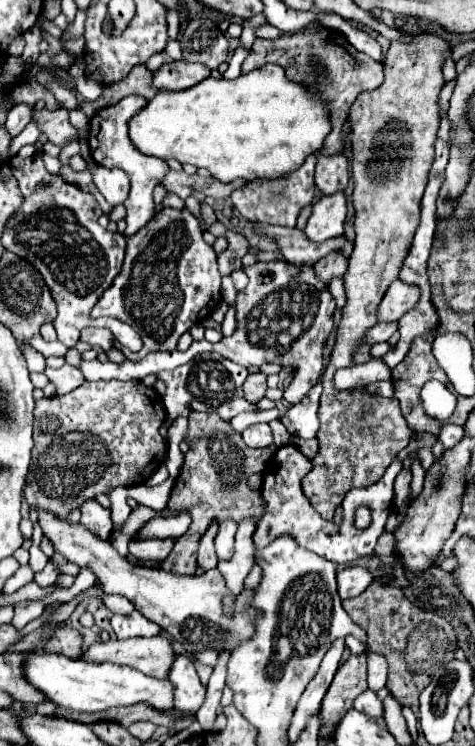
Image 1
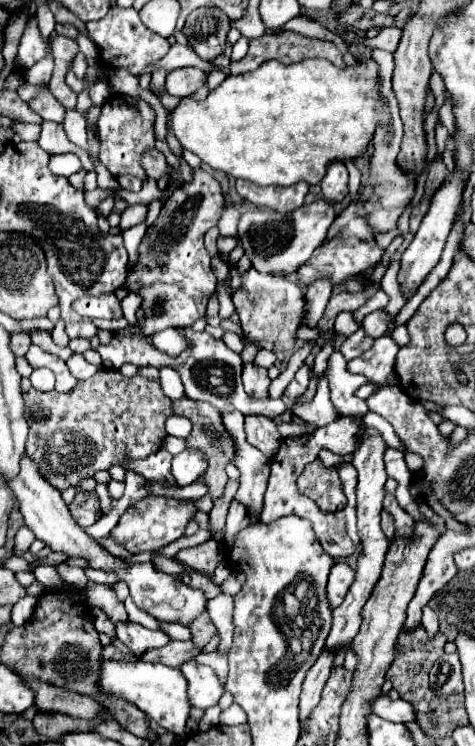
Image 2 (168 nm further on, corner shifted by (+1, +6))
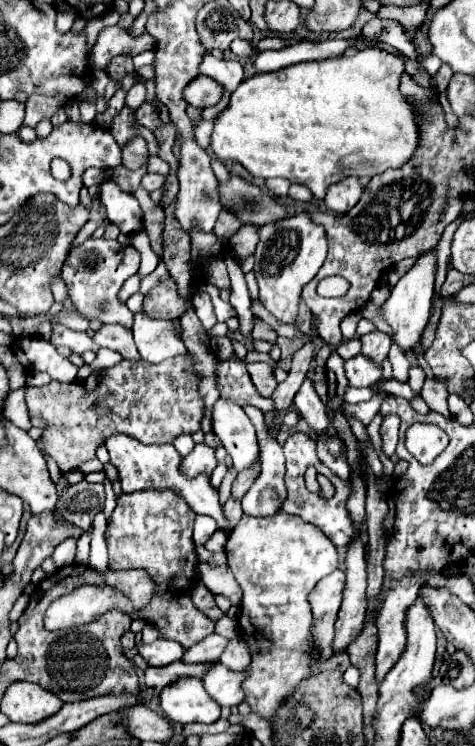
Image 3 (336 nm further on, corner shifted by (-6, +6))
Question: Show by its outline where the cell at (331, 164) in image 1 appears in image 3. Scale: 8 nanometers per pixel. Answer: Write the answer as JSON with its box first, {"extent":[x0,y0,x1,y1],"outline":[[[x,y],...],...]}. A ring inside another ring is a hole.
{"extent":[324,177,362,213],"outline":[[[348,177],[328,189],[324,203],[334,213],[348,213],[358,203],[360,195],[362,195],[362,187],[360,187],[358,179]]]}

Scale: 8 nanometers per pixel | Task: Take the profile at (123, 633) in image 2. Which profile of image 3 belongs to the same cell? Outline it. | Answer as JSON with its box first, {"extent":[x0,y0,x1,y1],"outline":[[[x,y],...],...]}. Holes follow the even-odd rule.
{"extent":[140,639,184,667],"outline":[[[156,639],[150,645],[140,643],[140,655],[146,659],[150,667],[166,667],[174,661],[180,661],[184,649],[180,649],[178,643],[172,643],[168,639]]]}

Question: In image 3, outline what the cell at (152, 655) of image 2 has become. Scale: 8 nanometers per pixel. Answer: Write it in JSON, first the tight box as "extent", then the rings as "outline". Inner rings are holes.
{"extent":[182,633,228,663],"outline":[[[212,633],[206,639],[202,639],[200,643],[196,643],[194,647],[190,647],[184,653],[182,661],[186,661],[186,663],[214,663],[214,661],[220,659],[226,645],[228,645],[226,637],[222,637],[218,633]]]}

